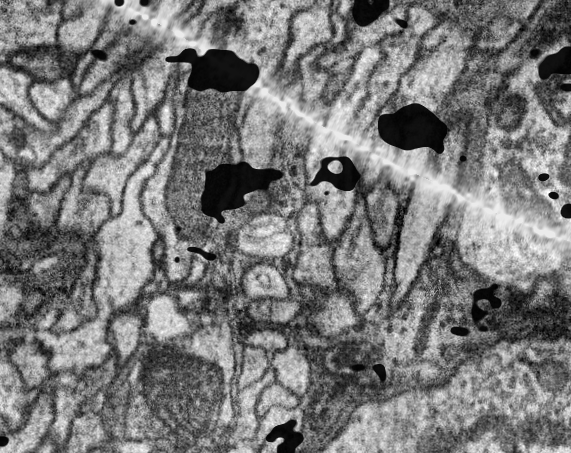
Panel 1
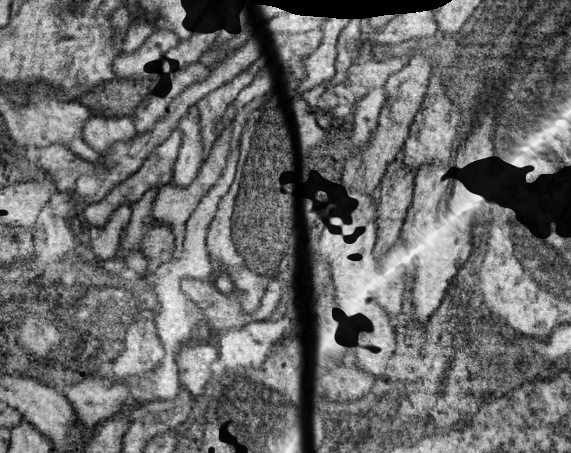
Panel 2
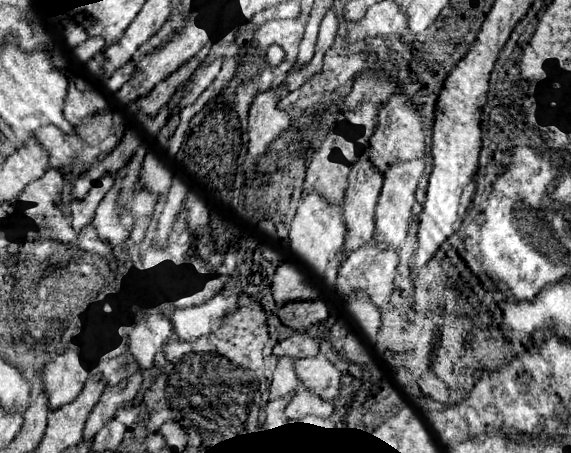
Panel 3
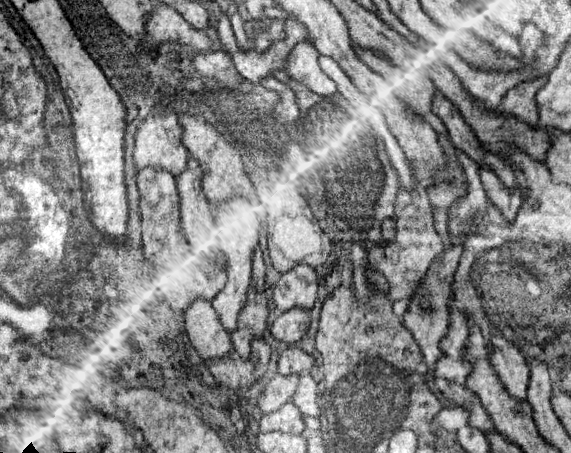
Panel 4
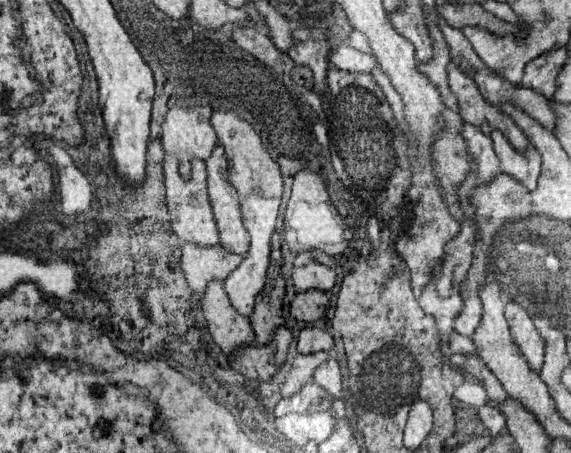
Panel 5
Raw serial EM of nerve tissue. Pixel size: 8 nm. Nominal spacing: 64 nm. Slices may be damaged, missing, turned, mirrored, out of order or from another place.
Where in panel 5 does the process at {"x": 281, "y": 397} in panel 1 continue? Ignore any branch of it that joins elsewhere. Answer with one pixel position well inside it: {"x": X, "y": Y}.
{"x": 313, "y": 399}

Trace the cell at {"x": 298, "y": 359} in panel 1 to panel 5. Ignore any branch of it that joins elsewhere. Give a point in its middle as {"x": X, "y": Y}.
{"x": 303, "y": 373}

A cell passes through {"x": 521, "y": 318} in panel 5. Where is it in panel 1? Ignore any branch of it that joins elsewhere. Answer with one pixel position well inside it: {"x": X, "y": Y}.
{"x": 31, "y": 363}

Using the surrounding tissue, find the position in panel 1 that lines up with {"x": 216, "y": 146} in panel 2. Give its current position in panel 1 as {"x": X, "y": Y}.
{"x": 151, "y": 107}

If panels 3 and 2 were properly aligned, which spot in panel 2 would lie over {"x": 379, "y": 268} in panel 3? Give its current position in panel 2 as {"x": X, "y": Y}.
{"x": 387, "y": 291}

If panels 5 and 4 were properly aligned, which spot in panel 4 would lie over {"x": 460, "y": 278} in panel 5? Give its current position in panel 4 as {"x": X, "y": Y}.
{"x": 440, "y": 293}

